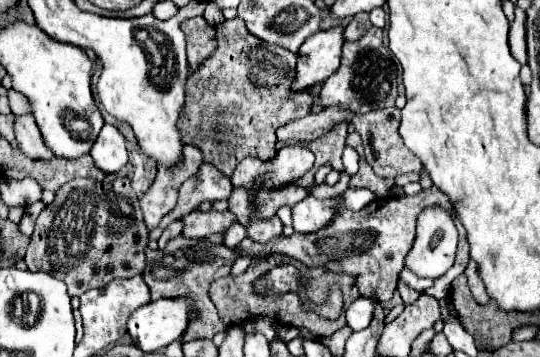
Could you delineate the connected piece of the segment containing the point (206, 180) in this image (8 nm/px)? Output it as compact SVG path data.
M202 164L198 168L198 172L180 186L178 202L176 202L174 210L162 218L162 222L158 224L156 230L150 232L150 240L156 240L162 234L162 228L168 226L170 222L174 222L176 218L184 218L188 212L196 210L196 206L200 202L226 200L230 196L230 192L232 192L230 178L216 172L216 168L212 168L212 164Z

